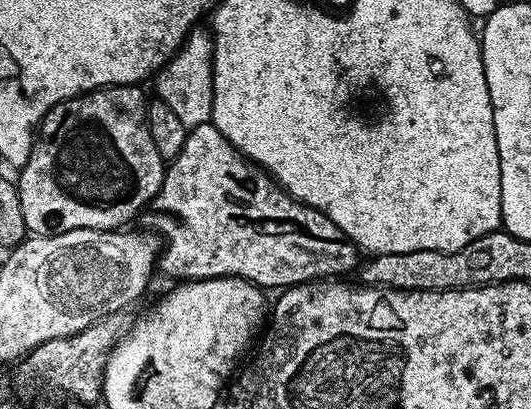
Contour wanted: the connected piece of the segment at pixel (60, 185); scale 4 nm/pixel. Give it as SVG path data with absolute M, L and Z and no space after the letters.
M136 85L131 87L99 87L96 91L88 91L85 95L75 95L72 99L62 101L46 113L46 117L41 121L38 134L32 144L30 157L26 161L26 165L19 168L18 171L18 175L20 175L18 190L20 192L22 217L25 218L24 226L33 236L57 235L74 229L114 231L131 224L128 222L140 210L143 212L151 204L164 180L166 160L158 153L158 149L154 149L154 137L150 137L150 129L148 128L148 103L140 90L141 88Z

